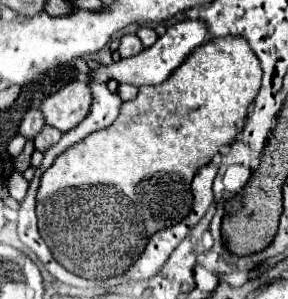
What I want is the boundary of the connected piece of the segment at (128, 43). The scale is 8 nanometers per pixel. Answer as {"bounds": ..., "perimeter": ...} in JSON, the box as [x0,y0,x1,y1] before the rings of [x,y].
{"bounds":[118,35,142,58],"perimeter":[[[125,35],[120,39],[118,53],[122,58],[127,58],[142,51],[142,43],[136,35]]]}

